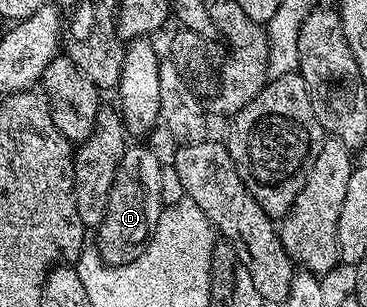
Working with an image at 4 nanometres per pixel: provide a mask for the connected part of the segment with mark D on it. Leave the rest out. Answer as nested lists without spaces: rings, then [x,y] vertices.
[[[131,144],[124,159],[120,159],[106,214],[96,230],[98,255],[107,265],[132,263],[132,259],[139,257],[150,242],[164,208],[160,195],[163,164],[163,158],[158,158],[146,145]]]

